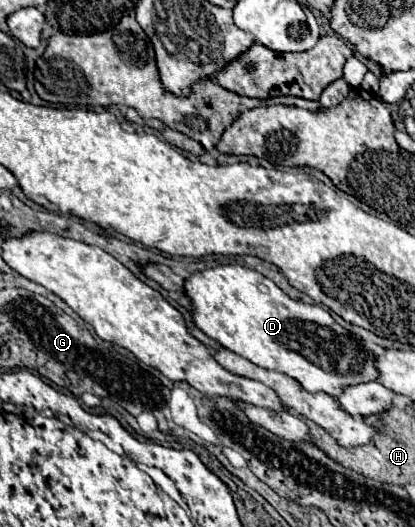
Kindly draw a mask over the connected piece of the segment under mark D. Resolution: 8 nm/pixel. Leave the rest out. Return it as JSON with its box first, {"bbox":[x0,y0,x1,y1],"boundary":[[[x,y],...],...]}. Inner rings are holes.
{"bbox":[185,265,379,397],"boundary":[[[219,265],[193,273],[185,283],[185,295],[195,307],[193,321],[203,333],[259,367],[297,379],[311,393],[325,391],[339,397],[347,385],[377,381],[379,377],[375,353],[369,355],[327,309],[291,299],[271,279],[253,269]]]}

